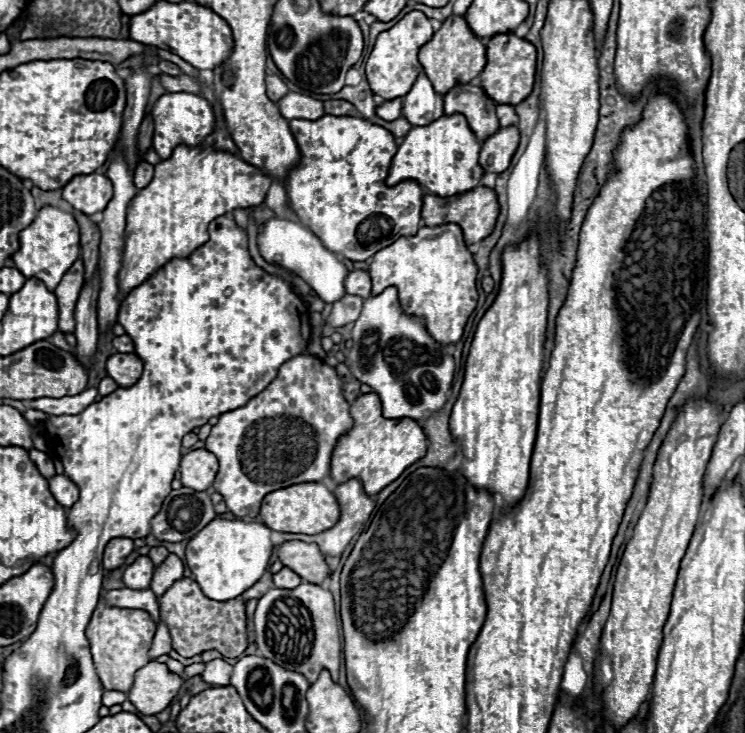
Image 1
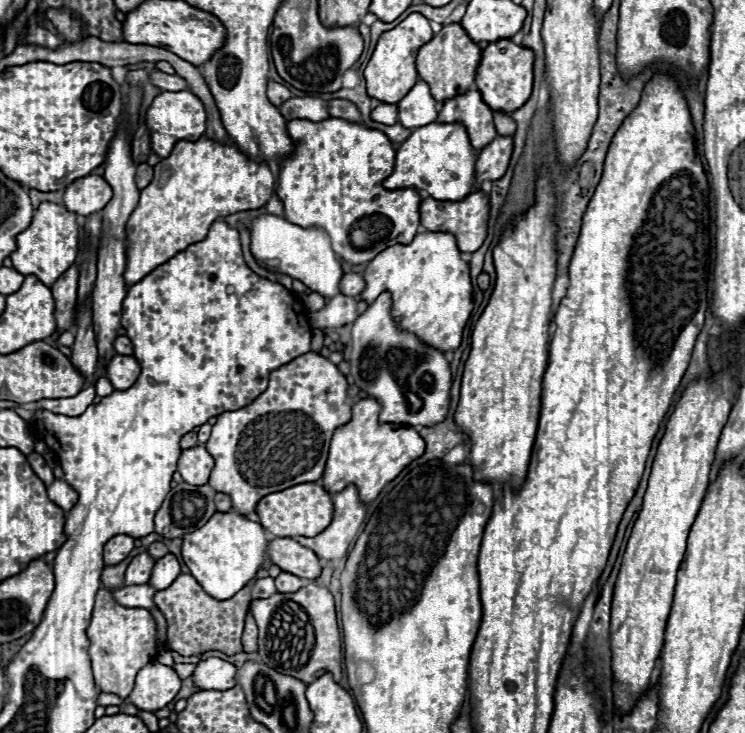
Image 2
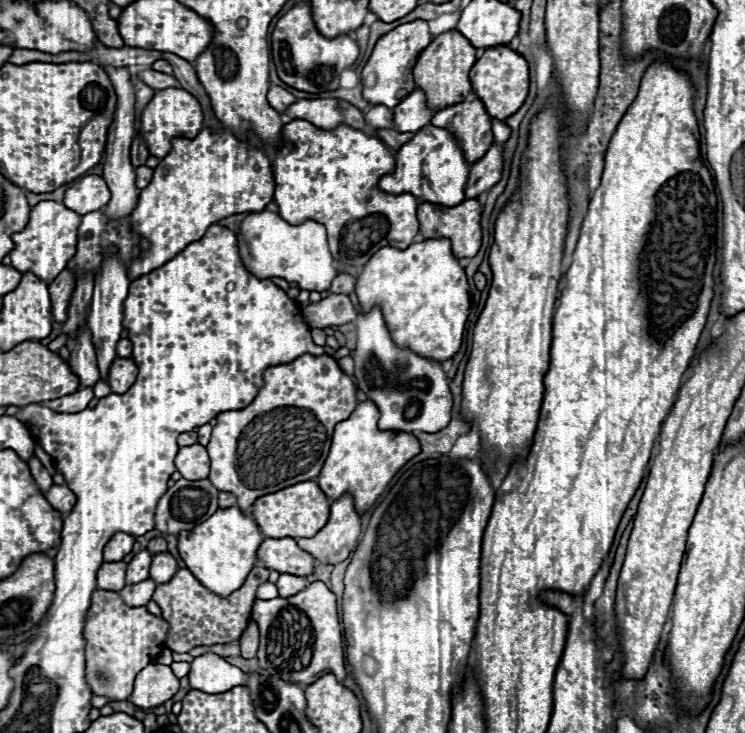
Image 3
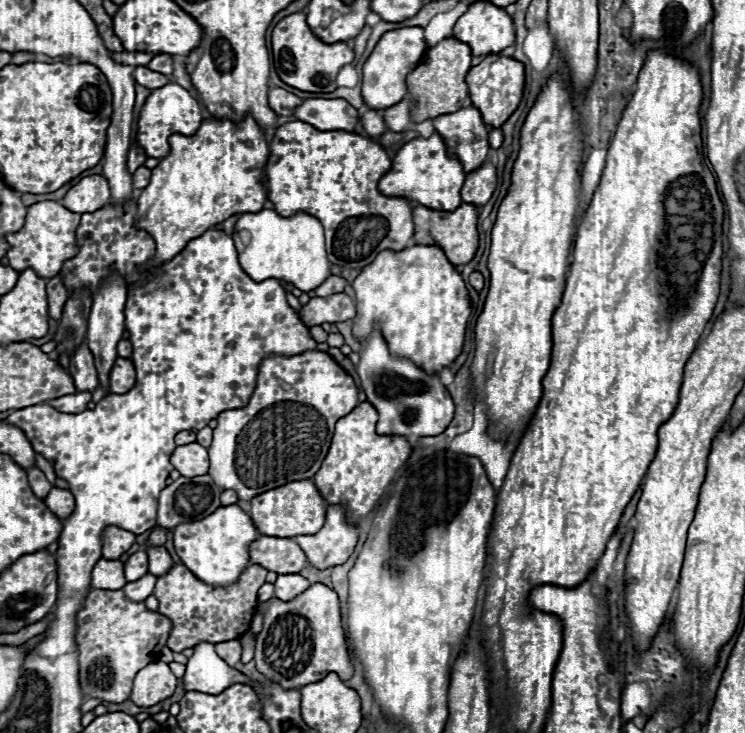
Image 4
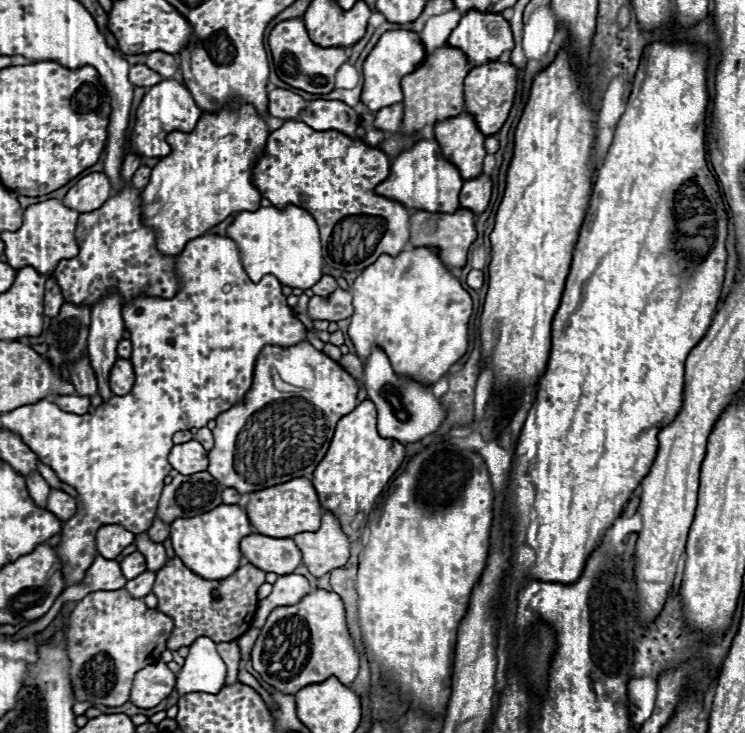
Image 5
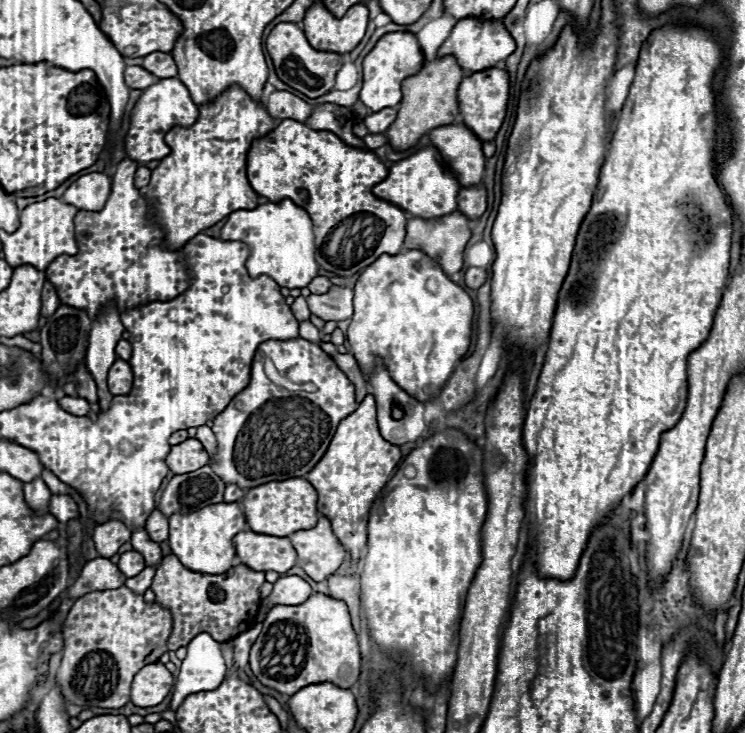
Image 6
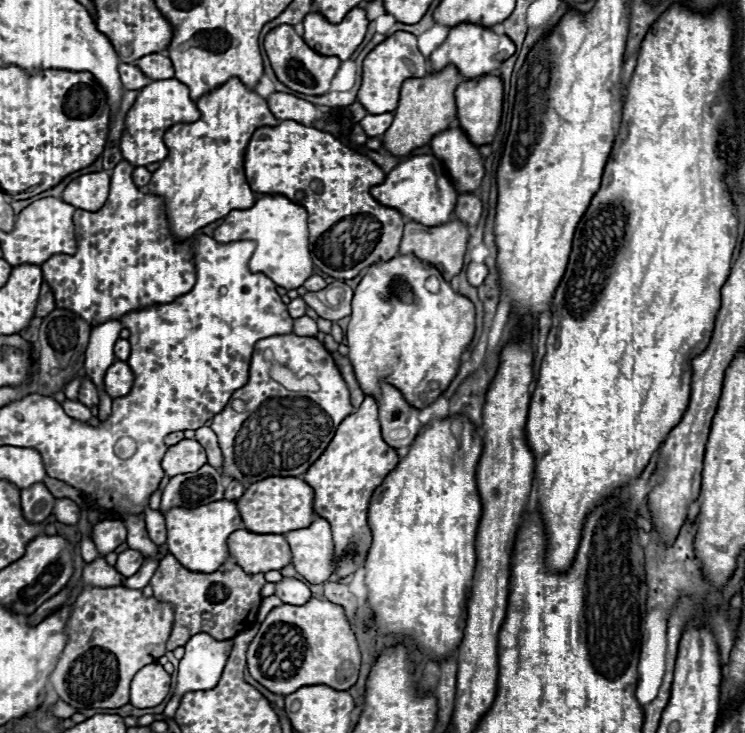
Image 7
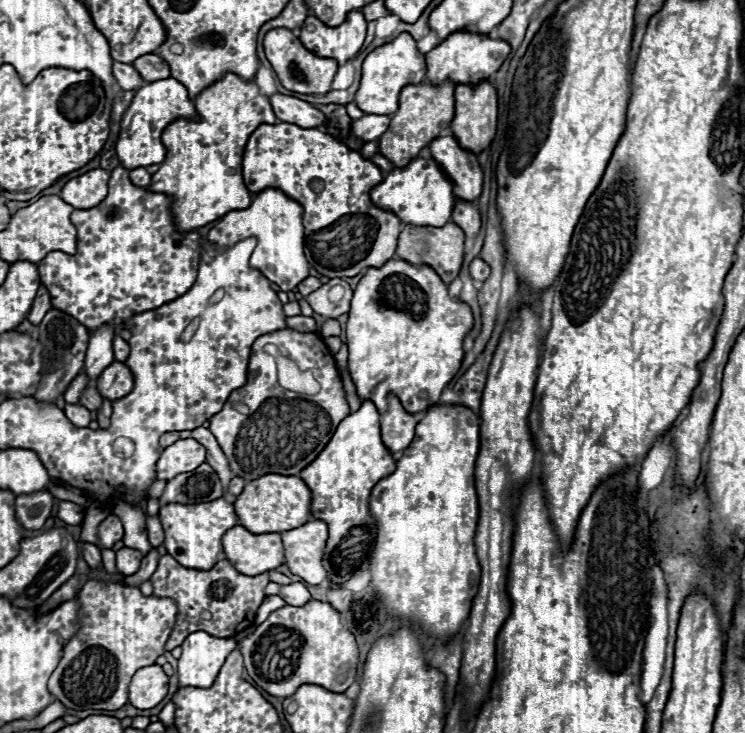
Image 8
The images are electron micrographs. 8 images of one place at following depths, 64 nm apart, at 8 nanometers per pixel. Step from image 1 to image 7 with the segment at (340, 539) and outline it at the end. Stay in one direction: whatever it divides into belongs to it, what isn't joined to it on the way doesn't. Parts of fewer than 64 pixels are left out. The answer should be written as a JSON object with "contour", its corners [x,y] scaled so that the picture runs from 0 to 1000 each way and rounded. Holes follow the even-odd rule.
{"contour":[[[424,707],[413,720],[387,726],[384,737],[392,750],[395,775],[413,794],[432,797],[446,786],[446,775],[451,775],[451,753],[443,715],[435,707]]]}

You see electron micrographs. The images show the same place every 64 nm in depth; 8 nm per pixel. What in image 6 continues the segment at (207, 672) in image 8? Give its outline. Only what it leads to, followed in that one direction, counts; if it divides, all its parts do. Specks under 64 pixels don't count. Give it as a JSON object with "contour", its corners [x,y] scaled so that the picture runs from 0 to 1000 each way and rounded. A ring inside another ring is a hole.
{"contour":[[[266,865],[252,879],[252,892],[244,900],[242,920],[234,933],[228,969],[236,969],[247,950],[258,944],[290,941],[303,922],[303,906],[295,889],[295,876],[279,865]]]}

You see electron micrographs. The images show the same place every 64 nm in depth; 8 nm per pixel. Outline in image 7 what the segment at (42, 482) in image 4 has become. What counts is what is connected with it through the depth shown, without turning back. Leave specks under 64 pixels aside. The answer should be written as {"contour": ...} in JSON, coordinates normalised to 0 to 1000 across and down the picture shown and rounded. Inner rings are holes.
{"contour":[[[54,658],[43,666],[32,666],[27,674],[30,698],[38,712],[56,712],[70,701],[72,677],[64,671],[64,666]]]}

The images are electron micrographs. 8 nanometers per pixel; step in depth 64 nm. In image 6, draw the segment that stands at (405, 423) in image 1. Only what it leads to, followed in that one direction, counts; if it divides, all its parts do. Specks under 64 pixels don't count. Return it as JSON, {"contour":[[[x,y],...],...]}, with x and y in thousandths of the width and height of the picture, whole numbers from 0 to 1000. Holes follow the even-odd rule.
{"contour":[[[494,538],[483,548],[483,554],[454,578],[454,587],[438,619],[424,633],[424,638],[411,649],[411,655],[427,671],[427,698],[443,707],[448,729],[467,750],[467,759],[472,764],[483,764],[489,756],[491,712],[494,712],[499,682],[523,655],[537,628],[540,628],[537,608],[518,603],[507,589],[505,548]]]}

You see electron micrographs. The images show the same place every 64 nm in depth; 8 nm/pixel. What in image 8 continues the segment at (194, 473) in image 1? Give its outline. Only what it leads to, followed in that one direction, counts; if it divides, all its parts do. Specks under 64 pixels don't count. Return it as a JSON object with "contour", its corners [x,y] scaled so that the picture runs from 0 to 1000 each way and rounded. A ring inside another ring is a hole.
{"contour":[[[260,598],[239,600],[231,608],[220,611],[220,617],[209,633],[212,655],[231,655],[239,647],[263,641],[274,630],[277,630],[274,608],[268,608]]]}

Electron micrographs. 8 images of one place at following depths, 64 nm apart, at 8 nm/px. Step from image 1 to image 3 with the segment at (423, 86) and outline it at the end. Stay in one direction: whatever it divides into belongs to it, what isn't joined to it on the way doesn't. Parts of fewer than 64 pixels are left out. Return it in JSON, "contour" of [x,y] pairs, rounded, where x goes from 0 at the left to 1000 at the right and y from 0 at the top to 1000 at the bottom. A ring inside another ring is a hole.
{"contour":[[[558,120],[529,147],[529,175],[537,180],[561,180],[580,158],[583,153],[572,142],[569,123]]]}

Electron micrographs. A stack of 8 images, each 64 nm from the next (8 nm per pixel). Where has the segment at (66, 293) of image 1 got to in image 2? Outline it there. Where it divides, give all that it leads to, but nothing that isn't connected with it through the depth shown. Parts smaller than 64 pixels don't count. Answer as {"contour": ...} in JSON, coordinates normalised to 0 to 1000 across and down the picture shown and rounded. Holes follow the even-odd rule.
{"contour":[[[97,360],[70,390],[75,409],[75,439],[81,450],[94,450],[99,445],[99,420],[105,404],[105,360]]]}

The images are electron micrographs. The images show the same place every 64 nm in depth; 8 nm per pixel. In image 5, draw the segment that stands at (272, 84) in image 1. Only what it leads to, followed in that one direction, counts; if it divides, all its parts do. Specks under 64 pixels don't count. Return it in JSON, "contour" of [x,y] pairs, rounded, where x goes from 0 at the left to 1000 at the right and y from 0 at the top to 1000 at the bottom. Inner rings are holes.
{"contour":[[[370,120],[360,128],[360,153],[362,158],[370,158],[370,161],[381,161],[381,164],[392,164],[397,158],[403,158],[403,153],[411,147],[411,136],[387,126],[387,123],[379,123],[379,120]]]}

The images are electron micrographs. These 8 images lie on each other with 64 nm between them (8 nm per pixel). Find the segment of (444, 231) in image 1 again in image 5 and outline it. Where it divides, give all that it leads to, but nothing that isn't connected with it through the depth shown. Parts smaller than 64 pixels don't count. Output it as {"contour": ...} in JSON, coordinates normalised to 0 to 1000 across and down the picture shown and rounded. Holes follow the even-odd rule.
{"contour":[[[553,338],[553,341],[537,344],[534,349],[513,347],[502,360],[497,360],[494,366],[489,366],[489,371],[475,382],[470,398],[472,398],[472,404],[475,404],[475,431],[472,431],[472,439],[470,439],[470,447],[467,447],[467,458],[470,458],[470,464],[475,467],[478,483],[481,483],[483,488],[491,488],[491,486],[497,483],[499,472],[510,472],[510,475],[521,483],[523,497],[526,497],[526,502],[529,502],[534,510],[548,510],[548,513],[553,513],[553,516],[558,516],[561,521],[566,521],[566,524],[574,527],[574,524],[583,524],[591,513],[596,513],[596,510],[601,508],[601,502],[604,502],[615,488],[623,486],[626,472],[628,472],[628,437],[631,437],[631,428],[634,428],[634,407],[631,407],[631,401],[620,393],[617,382],[609,379],[607,371],[596,363],[596,357],[591,355],[591,349],[588,349],[585,344],[580,344],[577,338]]]}

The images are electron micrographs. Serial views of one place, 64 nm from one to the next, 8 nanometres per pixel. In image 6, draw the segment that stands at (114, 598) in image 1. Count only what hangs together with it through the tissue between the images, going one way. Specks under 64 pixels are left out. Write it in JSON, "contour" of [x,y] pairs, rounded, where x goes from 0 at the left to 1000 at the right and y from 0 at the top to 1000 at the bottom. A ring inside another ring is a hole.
{"contour":[[[193,775],[193,780],[188,780],[185,786],[169,791],[169,802],[174,802],[183,810],[193,810],[201,802],[204,789],[207,789],[207,775]]]}

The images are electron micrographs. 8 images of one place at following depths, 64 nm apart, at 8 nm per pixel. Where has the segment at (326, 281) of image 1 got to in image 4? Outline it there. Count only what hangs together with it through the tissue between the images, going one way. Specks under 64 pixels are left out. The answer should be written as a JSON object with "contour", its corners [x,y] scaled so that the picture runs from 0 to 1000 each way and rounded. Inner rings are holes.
{"contour":[[[368,286],[325,292],[314,308],[311,325],[322,347],[322,363],[344,385],[373,379],[395,387],[405,398],[416,398],[435,387],[440,377],[446,377],[443,355],[435,336],[435,311],[421,295],[397,292],[389,297],[379,297]]]}

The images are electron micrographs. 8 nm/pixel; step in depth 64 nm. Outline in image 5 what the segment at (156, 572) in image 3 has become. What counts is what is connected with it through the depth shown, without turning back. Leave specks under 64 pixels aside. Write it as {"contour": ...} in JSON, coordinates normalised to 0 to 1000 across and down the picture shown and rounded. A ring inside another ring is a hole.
{"contour":[[[185,729],[183,731],[183,745],[196,759],[196,772],[199,772],[201,780],[212,780],[215,775],[223,772],[226,759],[223,759],[223,750],[220,750],[217,742],[209,742],[209,739],[199,737],[196,729]]]}

